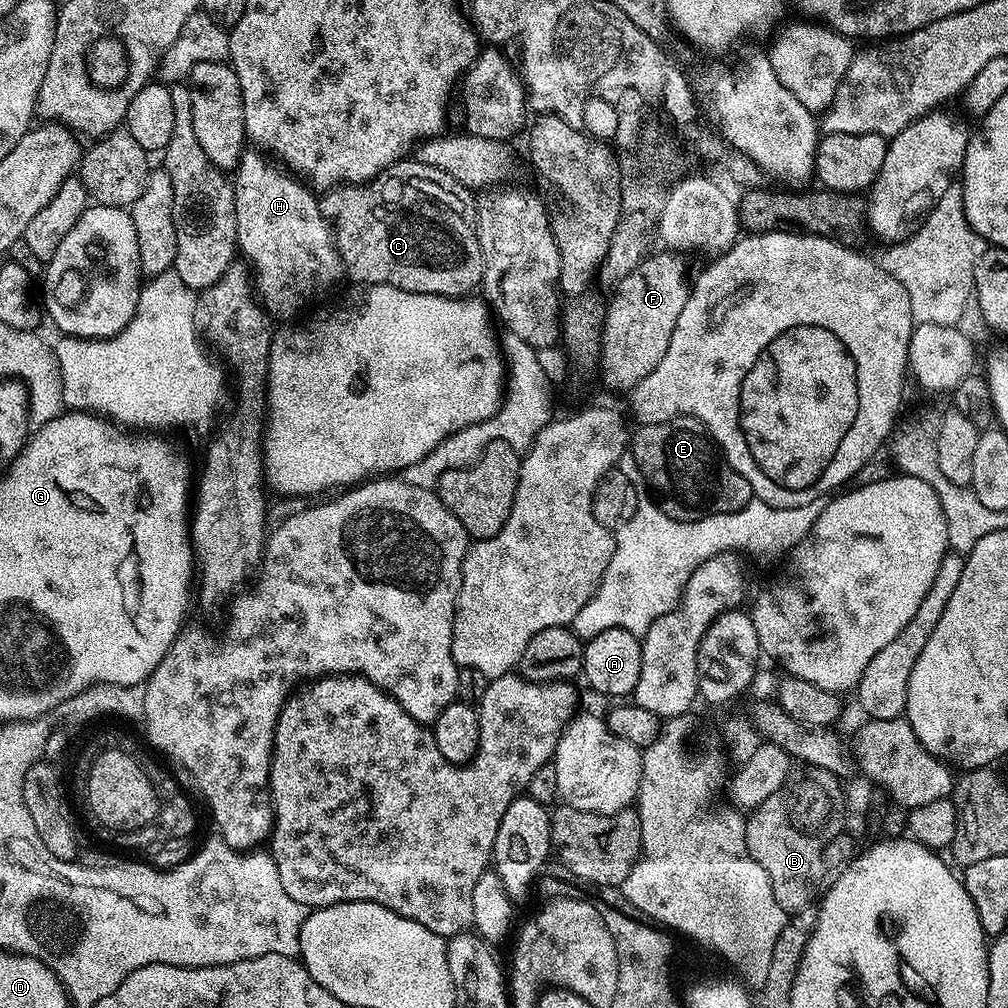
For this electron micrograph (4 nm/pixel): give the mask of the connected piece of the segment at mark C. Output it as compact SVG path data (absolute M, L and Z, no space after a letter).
M414 158L397 160L364 184L329 188L319 197L322 214L327 216L336 237L336 249L344 263L347 279L360 286L385 284L418 294L467 297L481 287L484 263L476 233L476 196L443 170L422 166Z

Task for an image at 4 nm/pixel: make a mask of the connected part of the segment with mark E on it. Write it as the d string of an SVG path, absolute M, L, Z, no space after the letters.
M675 416L673 420L637 427L630 440L630 453L637 460L645 481L656 487L660 508L672 519L700 520L710 515L730 514L742 510L753 497L750 482L728 465L703 422L692 416Z

